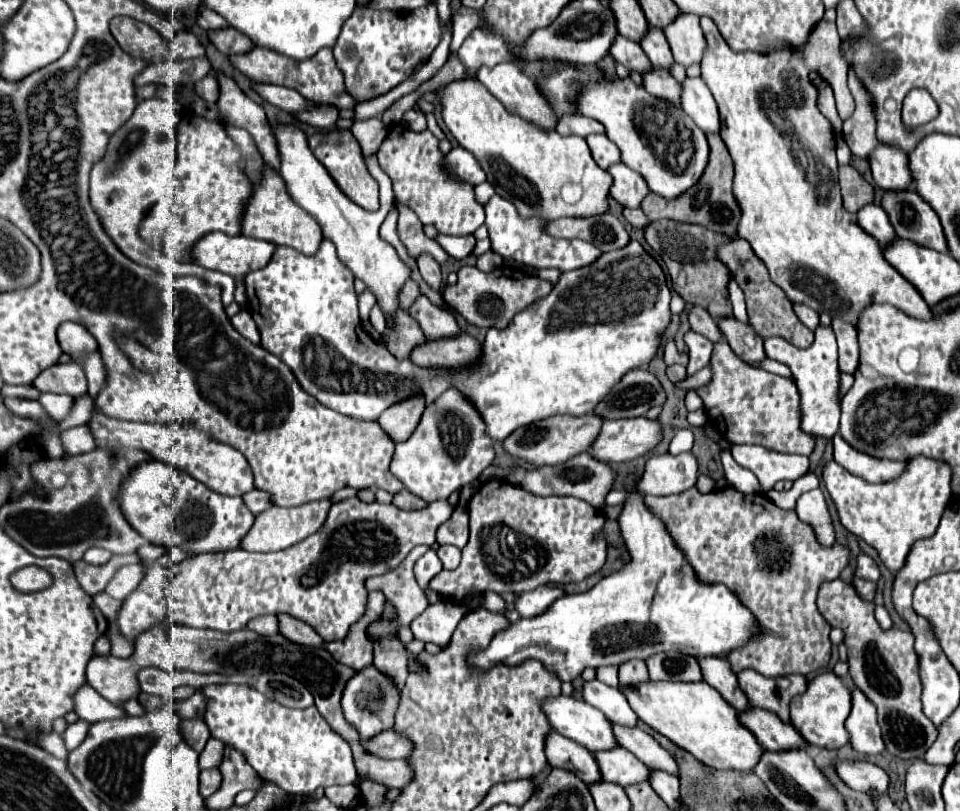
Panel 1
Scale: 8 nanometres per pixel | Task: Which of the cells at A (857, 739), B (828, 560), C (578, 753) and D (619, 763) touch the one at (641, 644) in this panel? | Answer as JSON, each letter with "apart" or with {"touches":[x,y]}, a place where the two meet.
{"A":"apart","B":{"touches":[703,579]},"C":"apart","D":"apart"}

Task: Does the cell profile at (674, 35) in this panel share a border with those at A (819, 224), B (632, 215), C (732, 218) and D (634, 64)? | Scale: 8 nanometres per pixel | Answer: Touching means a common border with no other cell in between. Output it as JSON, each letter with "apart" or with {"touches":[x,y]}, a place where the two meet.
{"A":{"touches":[704,38]},"B":"apart","C":"apart","D":"apart"}

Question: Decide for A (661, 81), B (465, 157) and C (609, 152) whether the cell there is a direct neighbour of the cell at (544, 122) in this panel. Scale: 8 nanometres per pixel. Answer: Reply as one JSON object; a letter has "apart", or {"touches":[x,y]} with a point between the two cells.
{"A":"apart","B":"apart","C":"apart"}

